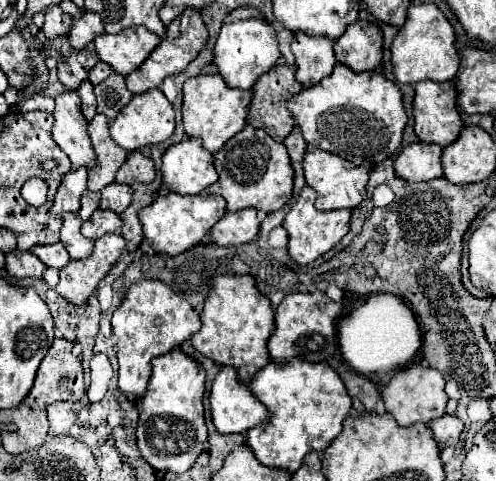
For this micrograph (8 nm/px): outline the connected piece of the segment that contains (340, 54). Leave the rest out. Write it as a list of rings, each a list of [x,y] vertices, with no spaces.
[[[355,21],[339,41],[335,41],[333,51],[337,63],[353,71],[371,71],[379,67],[383,57],[383,35],[381,29],[371,21]]]

